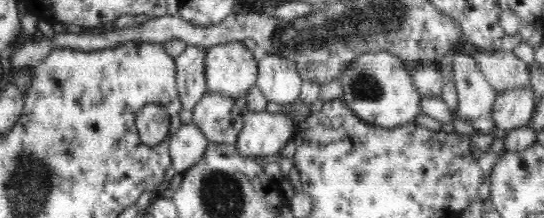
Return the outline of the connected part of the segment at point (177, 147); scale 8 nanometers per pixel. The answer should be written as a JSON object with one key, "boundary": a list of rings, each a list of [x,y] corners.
{"boundary":[[[192,123],[180,125],[180,128],[168,137],[171,156],[170,173],[184,172],[196,164],[210,144],[206,135]]]}

